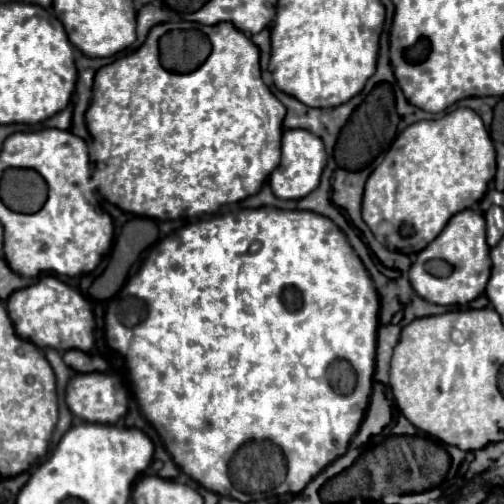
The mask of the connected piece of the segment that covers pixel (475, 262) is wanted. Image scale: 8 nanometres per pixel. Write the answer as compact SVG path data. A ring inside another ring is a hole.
M471 209L457 213L445 225L445 229L419 253L417 261L411 265L409 279L411 287L419 297L429 303L437 305L467 305L469 301L477 299L485 293L485 285L491 275L491 259L489 259L489 245L485 243L485 219ZM429 259L445 259L453 265L453 273L449 277L433 277L425 271L425 261Z

